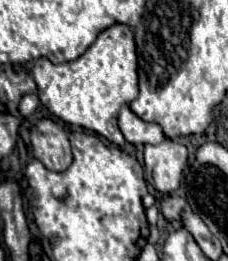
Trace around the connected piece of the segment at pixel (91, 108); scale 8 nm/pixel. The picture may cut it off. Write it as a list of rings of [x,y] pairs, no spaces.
[[[116,23],[104,29],[86,53],[74,61],[54,65],[40,57],[31,69],[31,76],[38,85],[40,103],[68,125],[96,131],[98,135],[124,148],[126,141],[116,125],[120,107],[138,95],[138,59],[134,33],[128,25]]]

